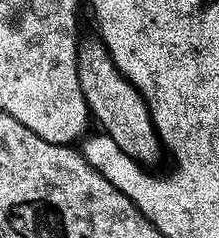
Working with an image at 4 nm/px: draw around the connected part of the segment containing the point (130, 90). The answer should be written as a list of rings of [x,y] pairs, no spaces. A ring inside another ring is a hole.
[[[91,36],[88,42],[86,39],[79,47],[79,83],[92,119],[96,123],[99,121],[98,129],[109,135],[113,144],[125,152],[125,156],[147,168],[154,167],[154,162],[164,157],[159,133],[155,131],[151,113],[141,92],[120,72],[117,64],[113,64],[109,52],[98,37]]]

